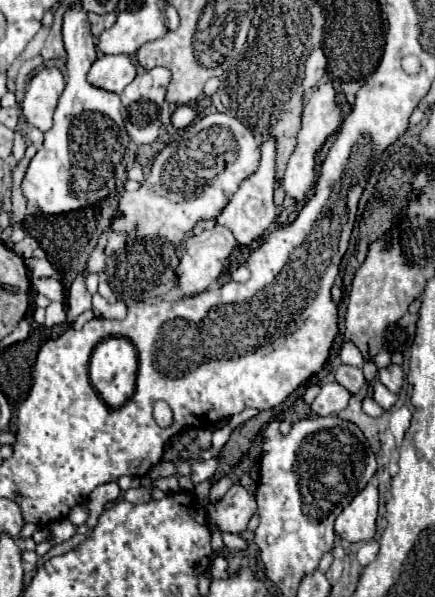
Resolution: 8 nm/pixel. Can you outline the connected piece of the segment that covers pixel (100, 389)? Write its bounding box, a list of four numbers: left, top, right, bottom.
[90,337,138,409]

